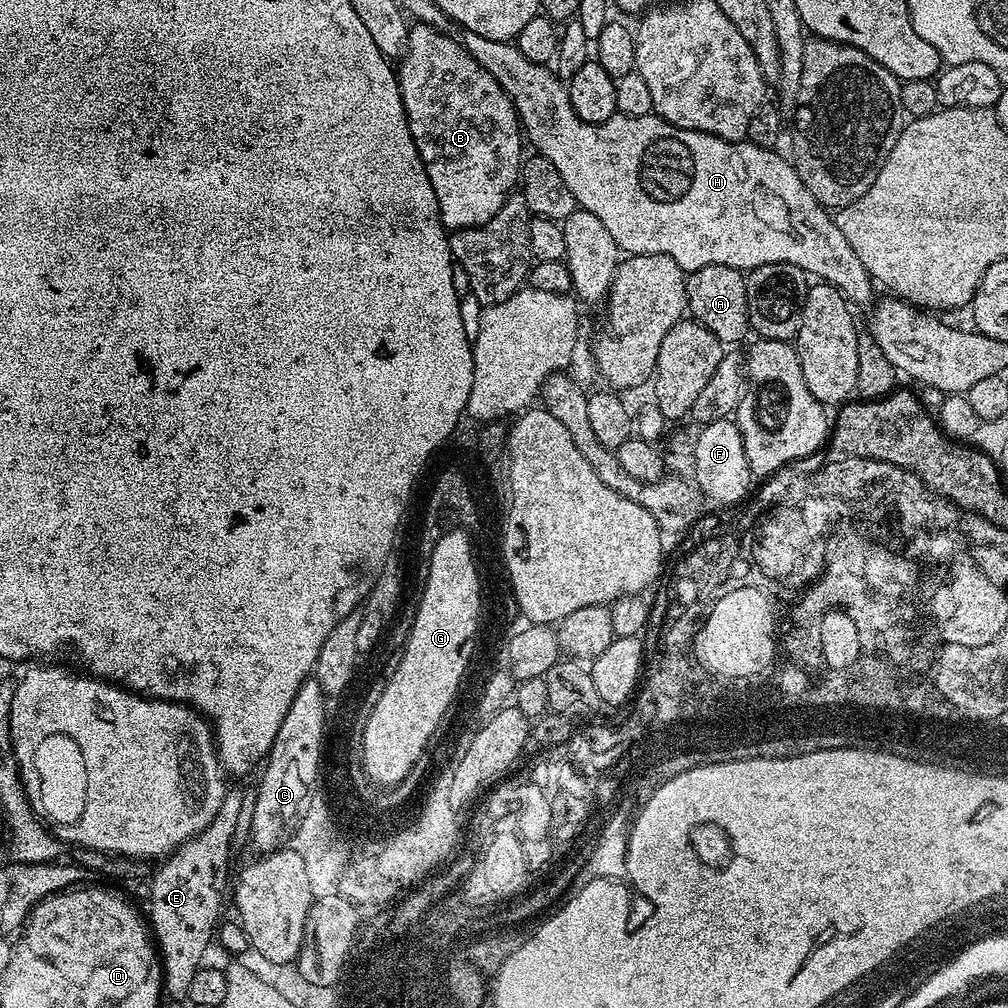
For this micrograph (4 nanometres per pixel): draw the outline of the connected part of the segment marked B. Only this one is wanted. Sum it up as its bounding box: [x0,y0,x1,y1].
[398,23,522,230]

